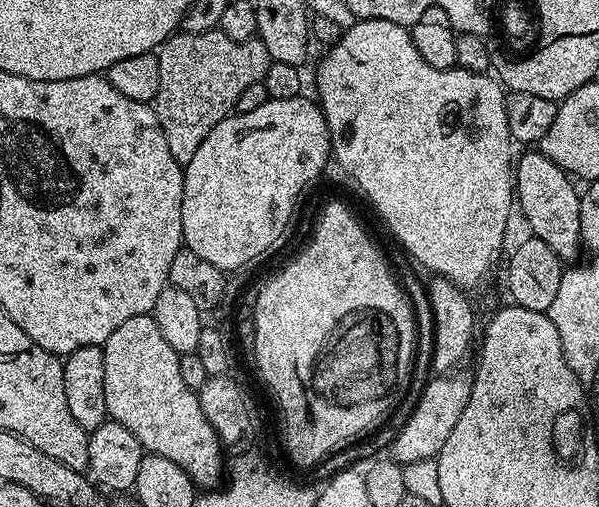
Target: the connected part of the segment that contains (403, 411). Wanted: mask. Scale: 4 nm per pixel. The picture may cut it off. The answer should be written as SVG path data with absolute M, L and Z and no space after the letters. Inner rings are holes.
M413 273L400 274L399 280L401 288L405 290L405 295L413 307L413 320L417 322L417 340L413 355L413 369L409 373L409 388L406 389L405 396L393 406L392 413L381 422L378 428L373 430L370 436L362 437L361 440L335 451L331 455L327 455L322 461L312 466L311 473L313 473L314 479L312 478L312 480L314 482L324 483L330 481L337 473L342 473L343 470L356 466L358 464L356 461L361 461L360 463L368 462L370 459L376 458L382 451L388 450L399 435L403 423L407 423L407 419L411 419L411 415L425 390L425 383L430 380L433 363L433 316L431 315L429 294L423 281L420 281Z

